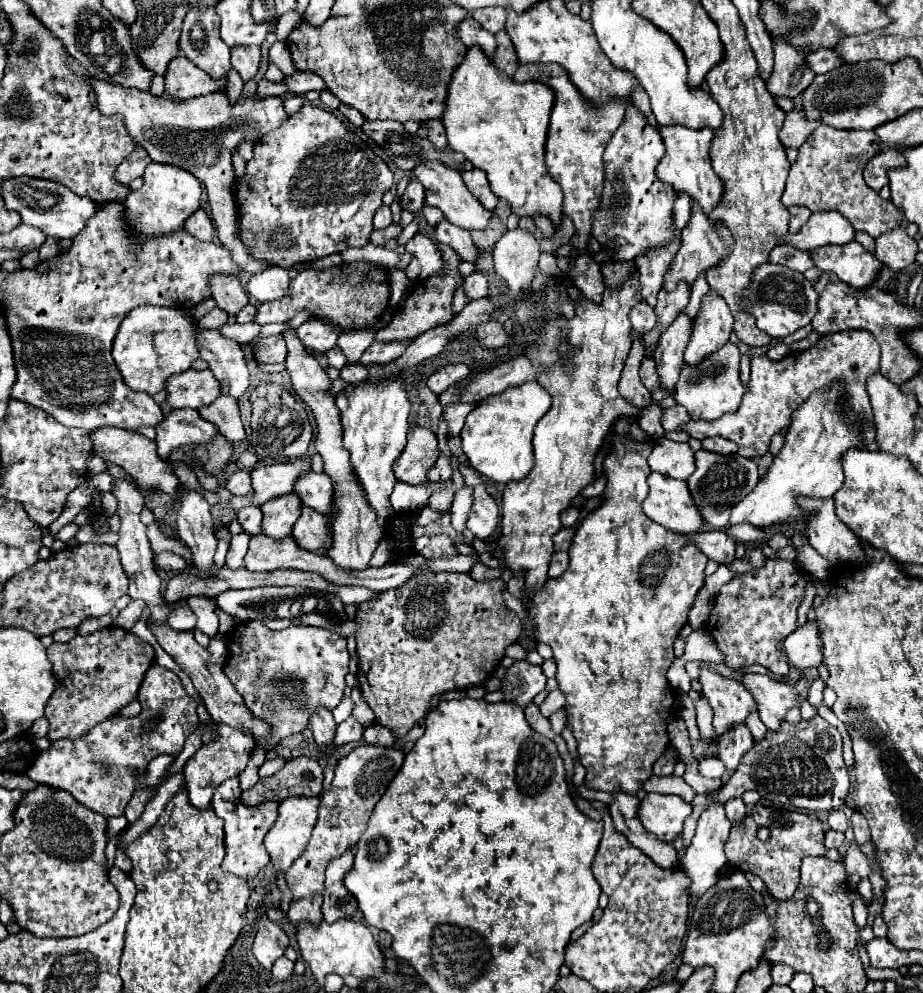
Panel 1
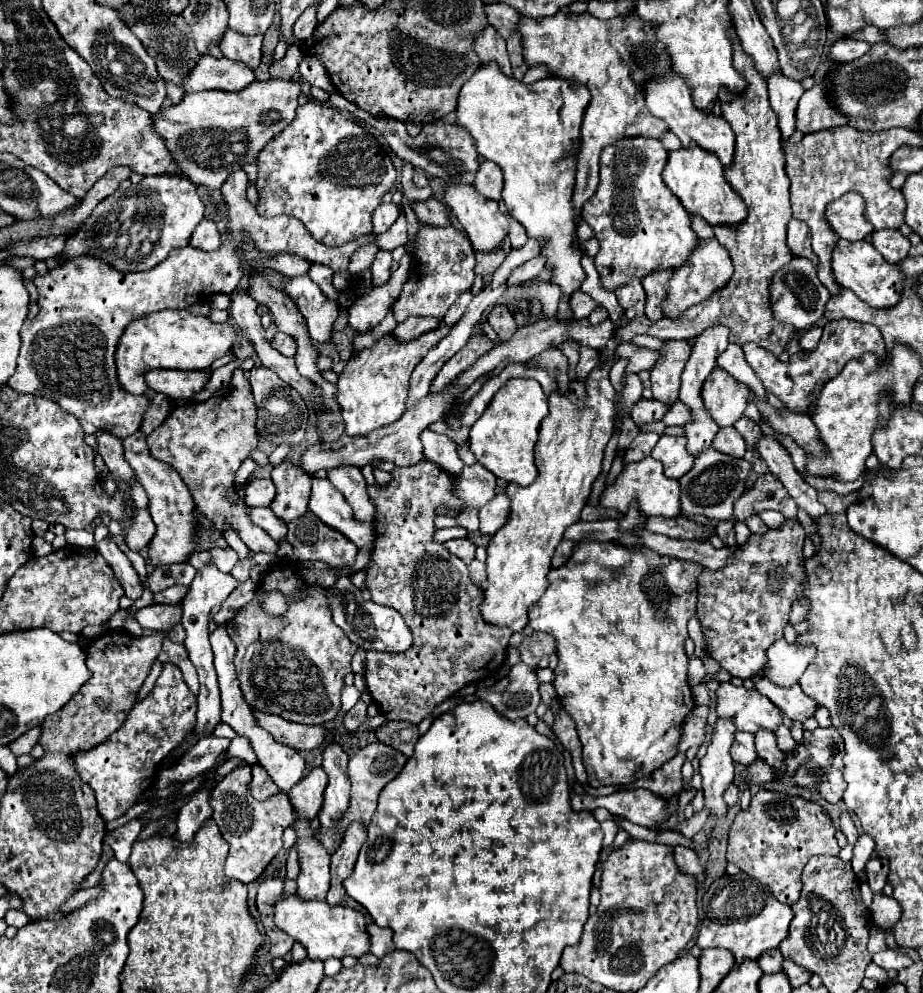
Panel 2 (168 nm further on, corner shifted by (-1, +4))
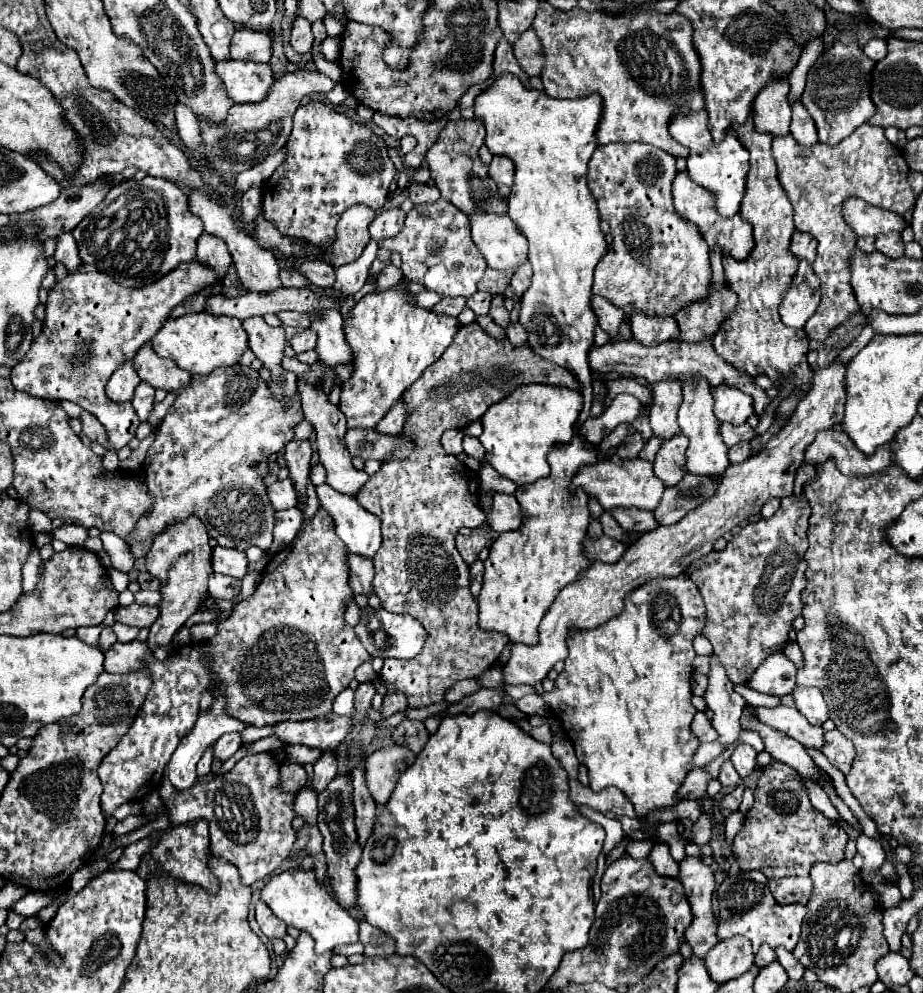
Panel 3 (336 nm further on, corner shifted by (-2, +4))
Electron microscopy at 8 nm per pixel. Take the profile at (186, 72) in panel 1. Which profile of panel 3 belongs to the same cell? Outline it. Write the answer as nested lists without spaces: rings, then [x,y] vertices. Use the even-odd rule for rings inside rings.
[[[250,60],[218,62],[216,74],[222,78],[230,98],[238,104],[262,102],[276,80],[270,64],[256,64]]]

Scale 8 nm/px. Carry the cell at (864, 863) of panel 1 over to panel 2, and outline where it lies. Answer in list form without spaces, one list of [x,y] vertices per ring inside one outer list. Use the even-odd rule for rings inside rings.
[[[871,858],[867,862],[867,884],[873,892],[883,890],[883,886],[887,884],[887,872],[889,872],[889,864],[885,860]]]

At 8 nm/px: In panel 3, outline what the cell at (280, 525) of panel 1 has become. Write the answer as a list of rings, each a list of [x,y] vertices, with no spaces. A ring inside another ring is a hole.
[[[290,440],[284,448],[284,456],[288,462],[290,478],[294,480],[298,494],[304,498],[306,482],[310,476],[310,456],[312,456],[310,442],[308,440]]]

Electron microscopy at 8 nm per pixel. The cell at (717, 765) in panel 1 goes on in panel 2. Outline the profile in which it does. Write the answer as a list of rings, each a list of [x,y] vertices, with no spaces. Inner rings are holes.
[[[721,682],[717,688],[717,718],[729,718],[741,732],[757,732],[759,728],[775,730],[781,724],[781,710],[761,696],[757,690]]]

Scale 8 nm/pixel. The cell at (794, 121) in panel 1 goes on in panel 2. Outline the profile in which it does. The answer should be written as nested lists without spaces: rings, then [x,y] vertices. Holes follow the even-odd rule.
[[[815,84],[811,90],[807,90],[797,106],[795,112],[795,130],[809,134],[833,126],[845,126],[847,118],[841,116],[837,110],[833,110],[823,96],[823,84]]]

